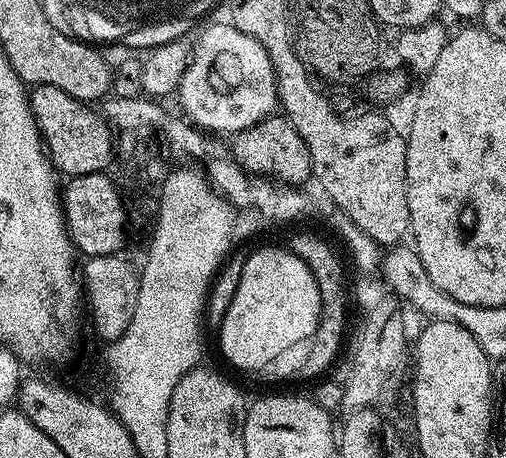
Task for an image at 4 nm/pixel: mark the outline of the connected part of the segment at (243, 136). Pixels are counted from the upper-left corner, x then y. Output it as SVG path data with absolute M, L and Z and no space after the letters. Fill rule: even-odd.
M282 115L267 116L263 121L234 134L230 141L230 156L249 173L257 173L292 187L303 187L307 180L312 180L309 147L305 147L305 139L297 135L297 131Z

